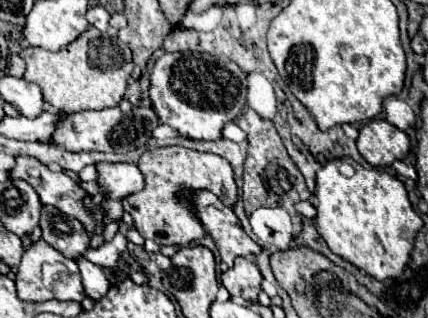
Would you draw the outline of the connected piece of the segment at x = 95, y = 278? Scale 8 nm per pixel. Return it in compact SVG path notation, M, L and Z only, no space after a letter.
M84 256L78 260L78 266L80 266L80 272L82 272L82 280L84 280L86 294L88 294L92 300L102 298L102 296L108 292L108 288L110 288L104 270L98 268L96 264L88 262Z

